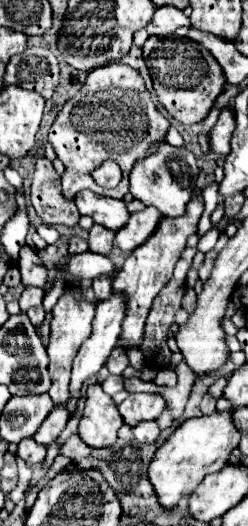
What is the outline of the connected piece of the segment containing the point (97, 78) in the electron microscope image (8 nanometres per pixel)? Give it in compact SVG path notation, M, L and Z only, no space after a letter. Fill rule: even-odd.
M108 64L92 70L82 90L64 104L48 132L48 142L54 146L56 156L66 166L66 174L61 177L62 194L66 198L74 198L76 192L88 189L102 196L122 198L128 192L128 172L136 156L144 156L152 142L164 142L168 128L170 122L150 100L138 70L124 64ZM84 120L88 120L92 126L86 128ZM106 160L114 160L122 170L122 180L112 190L100 188L90 176L92 170Z

